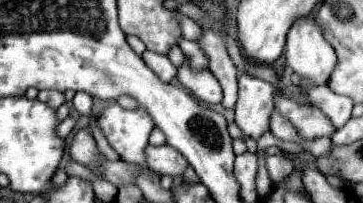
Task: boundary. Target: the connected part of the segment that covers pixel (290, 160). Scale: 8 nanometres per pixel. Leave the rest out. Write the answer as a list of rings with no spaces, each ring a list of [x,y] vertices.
[[[289,154],[269,156],[265,160],[265,164],[267,164],[267,172],[269,172],[269,178],[273,180],[273,184],[279,184],[283,178],[287,178],[291,174],[291,170],[295,170],[295,158]]]

